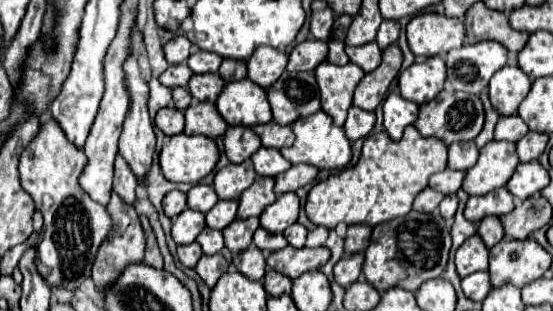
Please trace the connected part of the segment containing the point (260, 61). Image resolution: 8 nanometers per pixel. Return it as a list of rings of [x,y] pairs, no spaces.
[[[260,46],[248,60],[248,78],[258,86],[268,88],[282,76],[286,64],[288,64],[286,52],[272,46]]]

